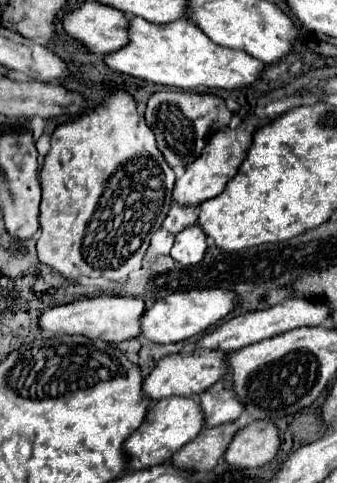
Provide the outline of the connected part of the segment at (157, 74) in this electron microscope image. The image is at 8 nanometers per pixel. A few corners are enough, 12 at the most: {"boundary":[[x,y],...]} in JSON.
{"boundary":[[130,21],[106,65],[184,91],[252,85],[264,63],[192,21]]}

